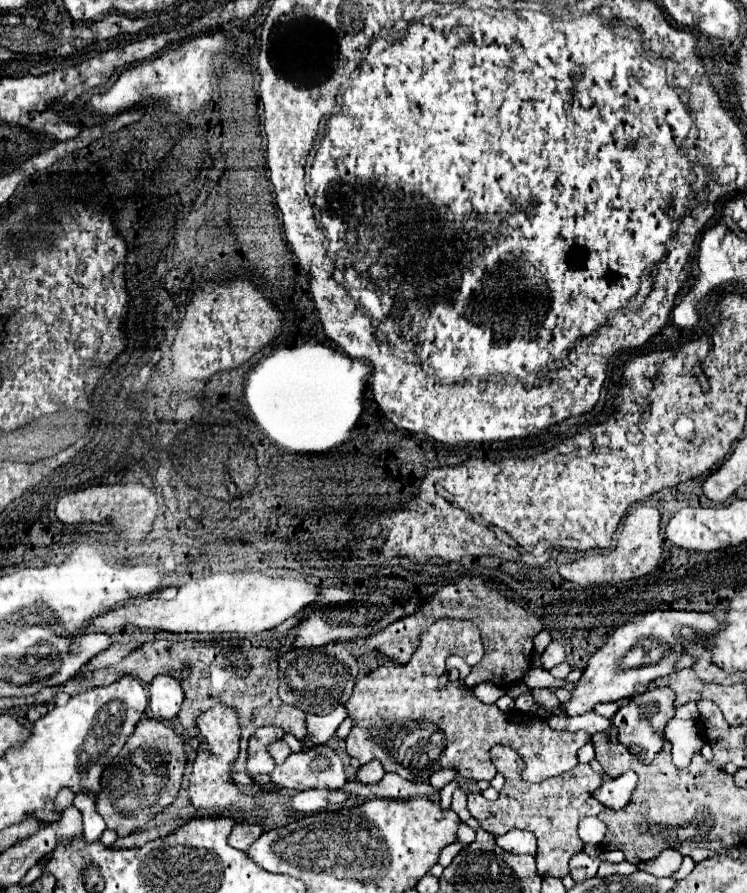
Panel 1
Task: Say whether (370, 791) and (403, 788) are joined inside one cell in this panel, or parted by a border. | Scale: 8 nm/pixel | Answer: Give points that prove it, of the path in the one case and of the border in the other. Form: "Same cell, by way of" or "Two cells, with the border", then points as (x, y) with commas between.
Same cell, by way of (403, 785)

